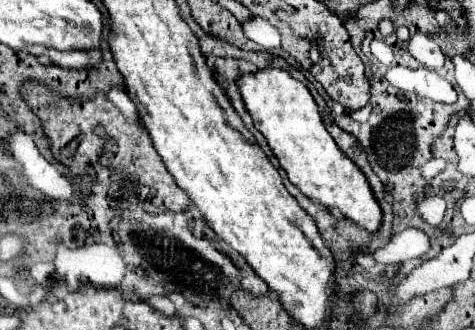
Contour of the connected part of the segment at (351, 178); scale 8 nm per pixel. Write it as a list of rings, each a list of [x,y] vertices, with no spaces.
[[[270,67],[254,75],[242,75],[238,87],[256,129],[266,137],[288,179],[324,209],[340,211],[358,227],[376,233],[382,225],[382,209],[360,167],[340,151],[332,135],[326,131],[308,87],[292,79],[288,71]]]

